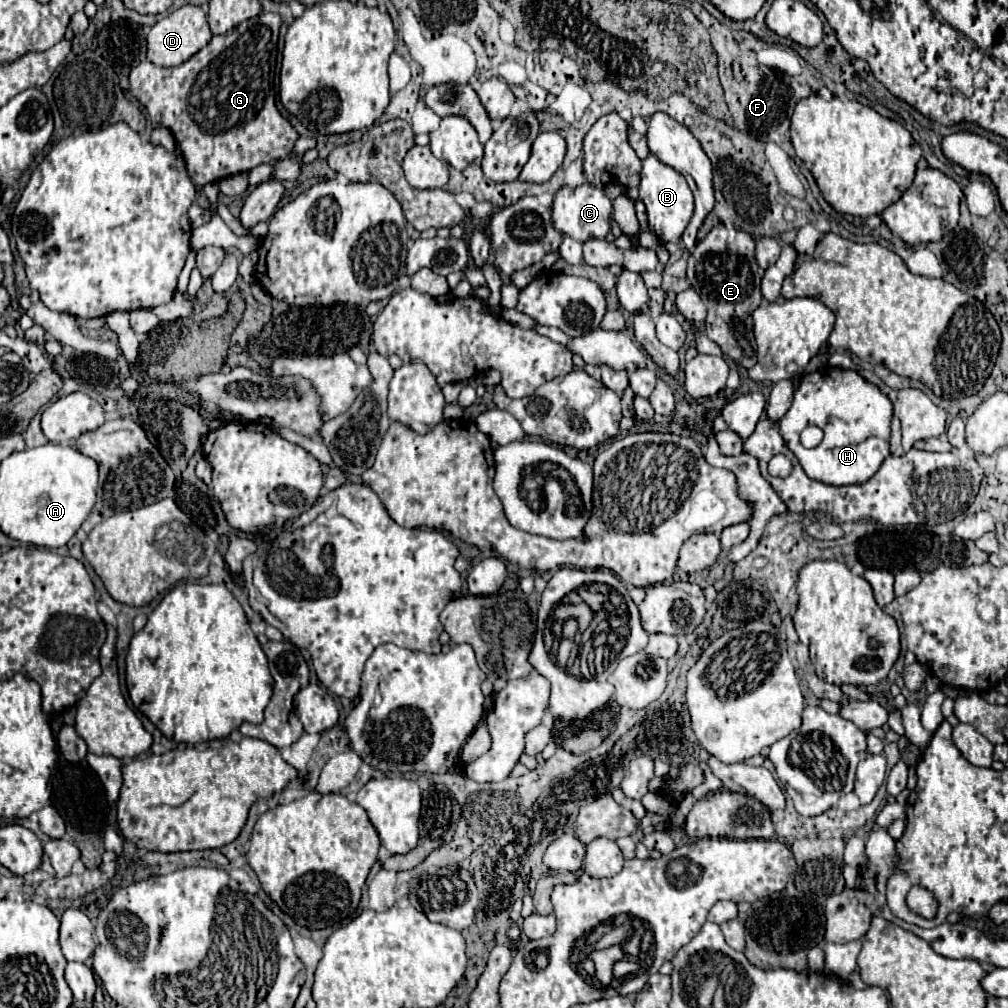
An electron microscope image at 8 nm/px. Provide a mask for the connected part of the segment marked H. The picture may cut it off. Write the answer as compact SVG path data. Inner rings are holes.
M822 367L814 373L806 373L800 381L800 387L794 391L794 401L788 413L780 421L780 433L784 437L784 443L788 449L798 457L802 469L808 477L828 483L828 485L854 485L868 481L882 465L882 461L888 457L888 441L890 441L890 423L892 423L894 407L890 397L880 391L878 385L864 379L854 369L838 369L838 367ZM806 425L816 425L824 431L824 439L818 447L806 449L800 443L800 433Z

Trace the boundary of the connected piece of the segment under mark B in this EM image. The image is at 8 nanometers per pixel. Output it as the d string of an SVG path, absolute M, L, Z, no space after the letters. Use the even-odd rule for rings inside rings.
M648 155L642 161L640 177L642 177L642 181L640 181L638 189L640 189L640 199L646 205L650 229L660 237L660 241L678 243L694 213L694 197L692 197L692 191L690 191L686 179L676 169L658 161L654 155Z

